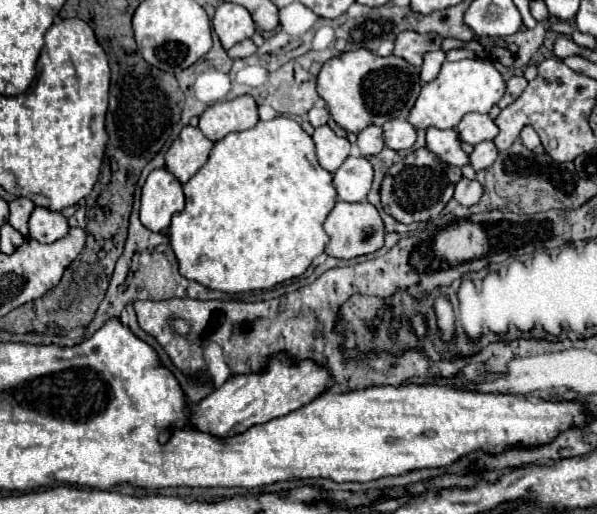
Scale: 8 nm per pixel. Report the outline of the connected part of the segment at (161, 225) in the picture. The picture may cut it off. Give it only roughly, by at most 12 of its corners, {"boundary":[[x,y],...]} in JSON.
{"boundary":[[167,170],[147,176],[141,222],[165,232],[185,206],[183,184]]}

